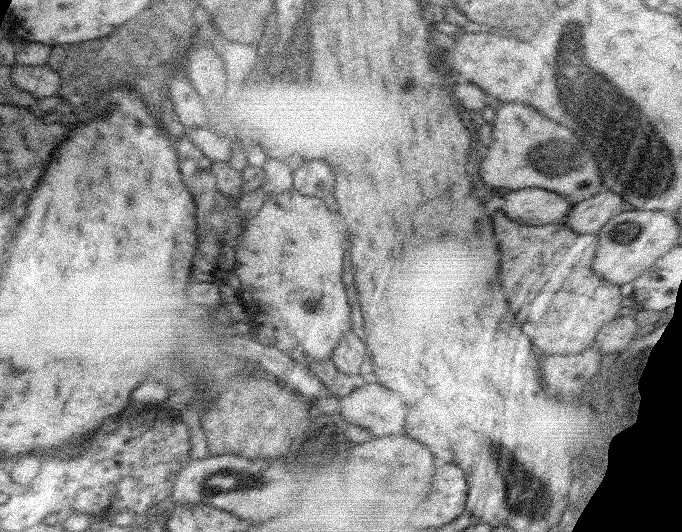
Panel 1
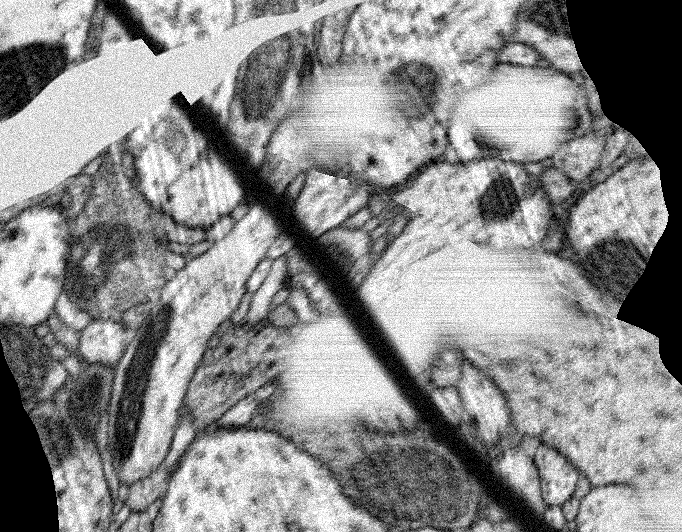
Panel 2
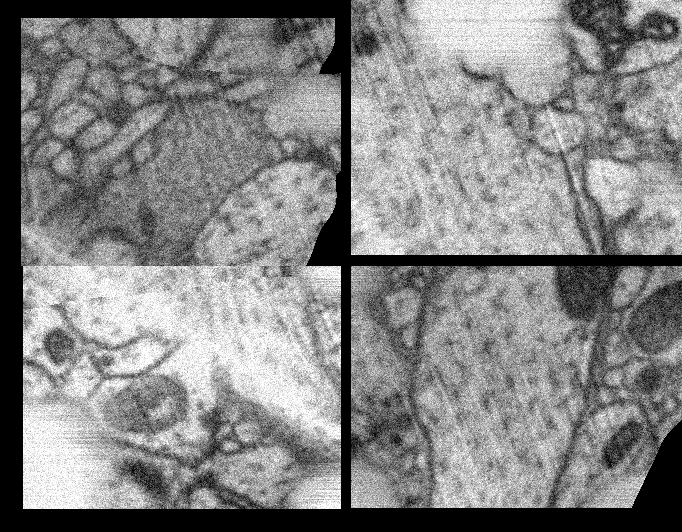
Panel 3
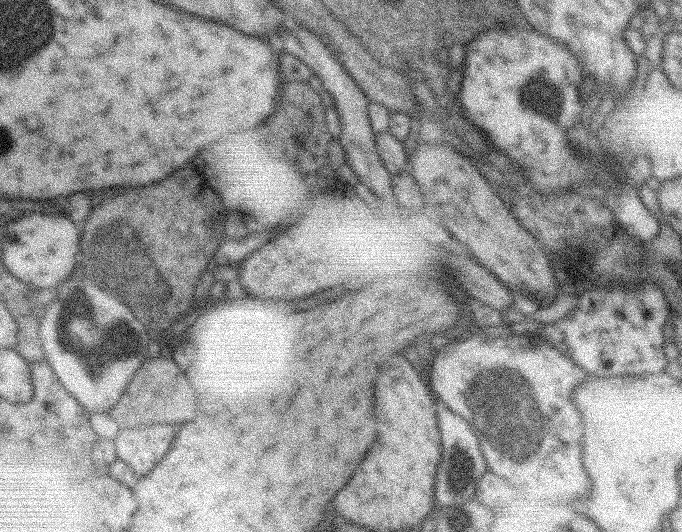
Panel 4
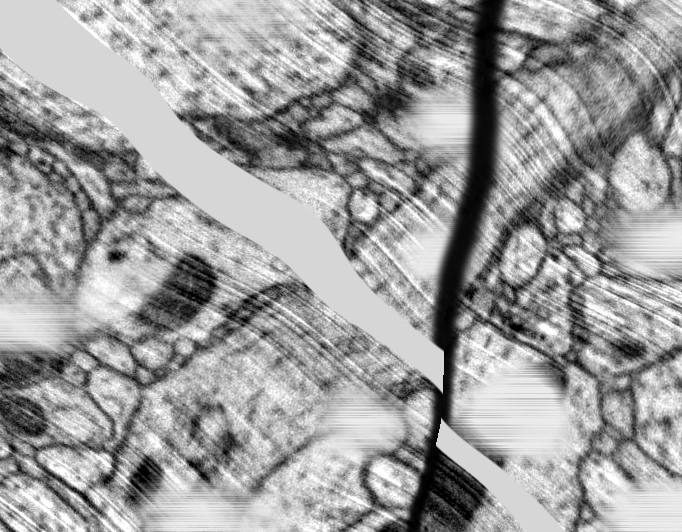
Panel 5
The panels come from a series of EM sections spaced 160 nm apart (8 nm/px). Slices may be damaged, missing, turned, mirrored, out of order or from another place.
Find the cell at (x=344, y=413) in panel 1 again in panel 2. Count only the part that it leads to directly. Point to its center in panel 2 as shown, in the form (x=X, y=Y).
(x=487, y=415)

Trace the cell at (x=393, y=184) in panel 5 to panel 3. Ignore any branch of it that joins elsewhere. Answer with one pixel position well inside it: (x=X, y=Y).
(x=66, y=121)

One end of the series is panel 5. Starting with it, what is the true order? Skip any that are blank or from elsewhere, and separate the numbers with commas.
5, 1, 3, 4, 2

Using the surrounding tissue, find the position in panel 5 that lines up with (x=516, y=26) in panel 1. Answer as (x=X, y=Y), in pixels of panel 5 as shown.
(x=513, y=336)

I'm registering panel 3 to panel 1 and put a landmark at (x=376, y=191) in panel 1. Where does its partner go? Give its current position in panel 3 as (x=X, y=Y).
(x=276, y=317)

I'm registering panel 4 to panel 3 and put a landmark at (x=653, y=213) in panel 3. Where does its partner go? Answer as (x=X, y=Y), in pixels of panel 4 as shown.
(x=267, y=238)

